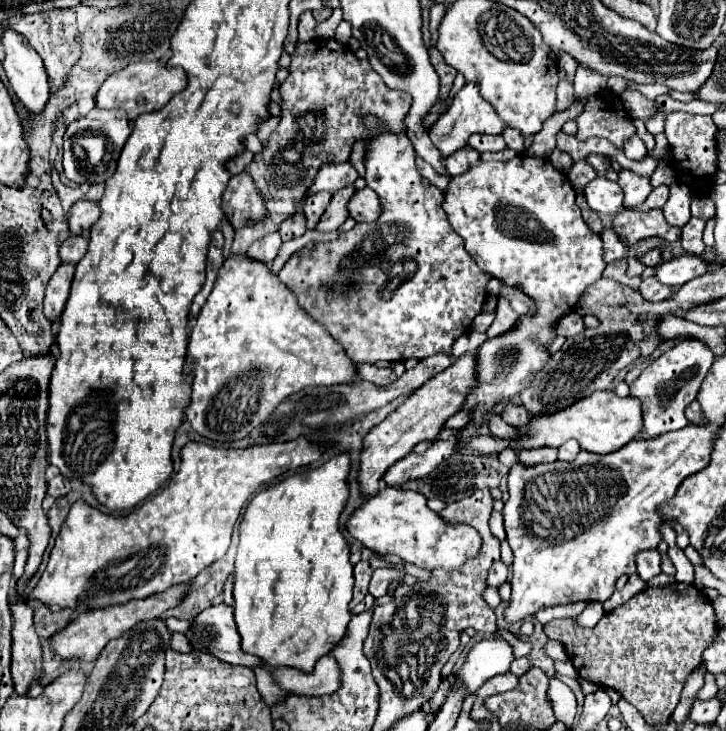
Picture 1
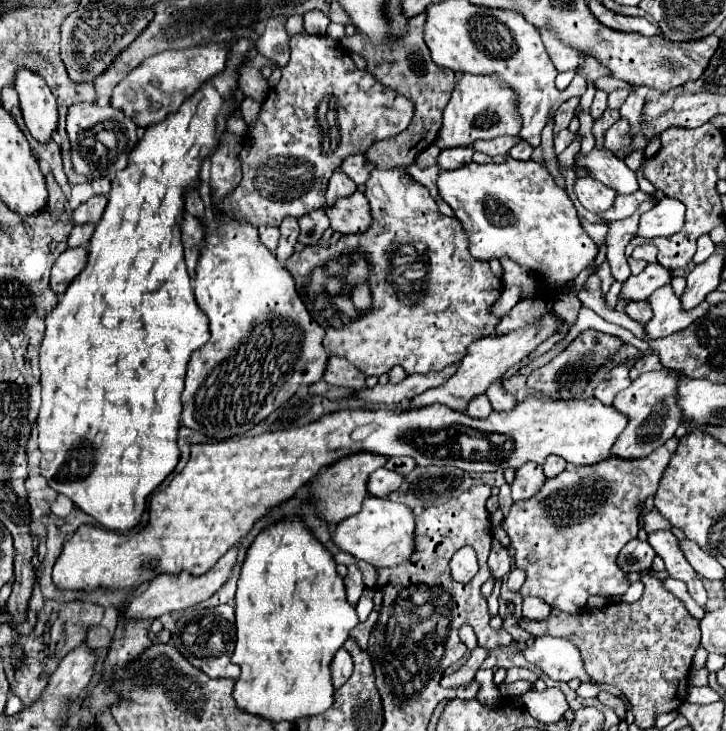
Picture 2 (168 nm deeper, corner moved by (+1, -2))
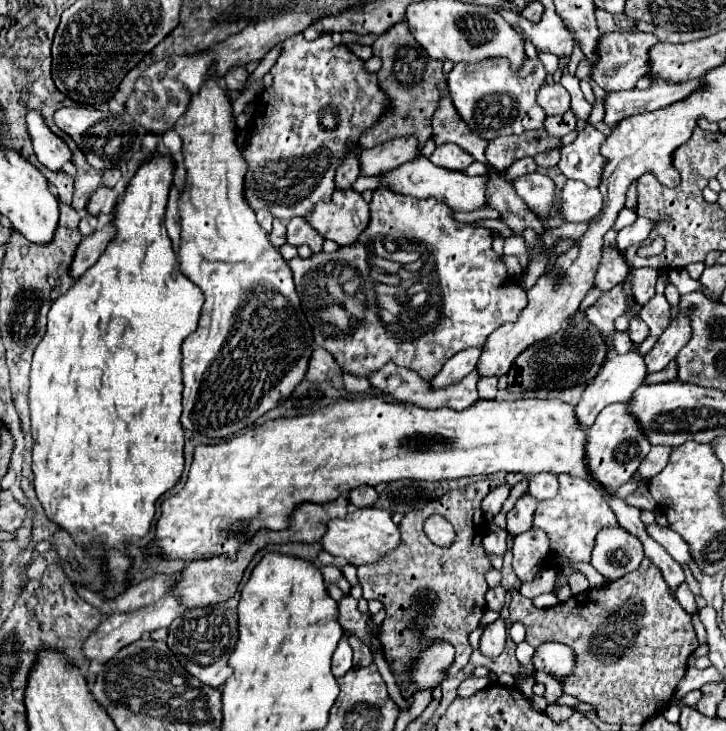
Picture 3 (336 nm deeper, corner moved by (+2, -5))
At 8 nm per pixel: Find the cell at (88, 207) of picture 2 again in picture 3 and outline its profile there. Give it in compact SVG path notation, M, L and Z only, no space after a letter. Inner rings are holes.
M99 186L95 190L95 194L89 198L89 204L87 204L87 214L91 216L99 216L99 214L111 214L113 206L117 204L119 196L113 188L105 188L105 186Z

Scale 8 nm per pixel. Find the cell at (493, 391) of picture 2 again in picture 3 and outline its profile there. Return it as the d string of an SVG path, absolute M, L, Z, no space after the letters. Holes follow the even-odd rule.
M491 376L491 378L481 378L479 384L479 398L483 400L495 400L495 394L497 394L497 378Z

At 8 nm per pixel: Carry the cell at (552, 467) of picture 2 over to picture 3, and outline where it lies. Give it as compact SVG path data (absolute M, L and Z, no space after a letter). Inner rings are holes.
M539 472L529 478L529 492L537 500L545 500L545 498L555 496L557 488L559 488L559 480L553 472Z

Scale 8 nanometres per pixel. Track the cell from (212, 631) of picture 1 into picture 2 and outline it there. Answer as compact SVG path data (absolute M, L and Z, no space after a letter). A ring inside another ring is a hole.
M226 603L220 607L212 607L212 609L186 609L178 621L176 627L172 631L172 645L188 659L190 665L194 665L196 669L200 669L202 673L206 673L212 679L236 679L240 675L240 667L232 665L230 655L236 643L236 627L234 627L234 605Z

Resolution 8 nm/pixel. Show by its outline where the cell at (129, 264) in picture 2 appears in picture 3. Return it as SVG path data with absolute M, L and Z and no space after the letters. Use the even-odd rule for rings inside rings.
M155 152L149 160L145 160L135 176L129 180L121 202L113 210L113 228L115 228L115 238L109 242L107 250L103 252L101 260L91 266L75 284L59 296L51 310L49 310L49 324L47 324L47 334L39 342L33 354L33 364L31 364L31 388L29 388L29 406L31 406L31 434L33 434L33 474L35 474L35 492L37 498L41 500L47 518L51 518L57 526L65 528L71 532L75 542L79 544L89 544L89 542L105 542L109 544L107 552L107 572L111 576L111 582L105 590L107 598L115 598L119 592L125 590L125 580L127 580L127 568L131 566L131 560L123 552L123 544L129 538L143 538L153 522L155 516L155 502L171 490L177 480L183 474L183 426L181 426L181 344L183 340L193 334L199 326L199 316L203 308L203 294L191 280L183 276L179 270L177 256L171 248L171 240L167 236L165 228L165 206L169 198L169 190L173 184L173 172L175 172L175 158L171 154L159 154Z

